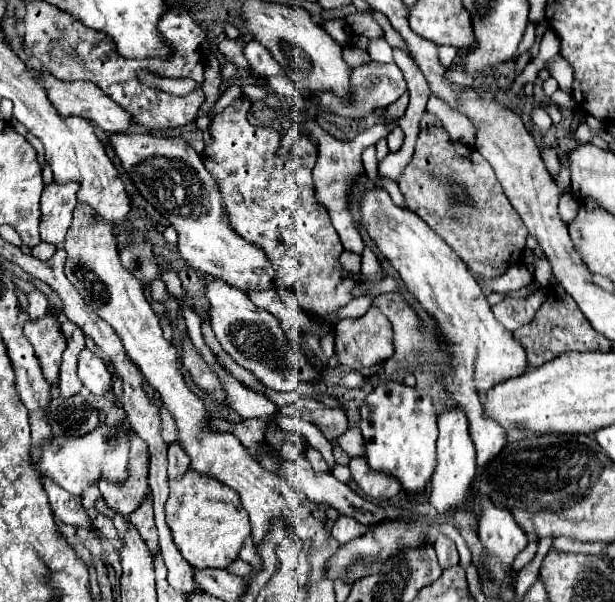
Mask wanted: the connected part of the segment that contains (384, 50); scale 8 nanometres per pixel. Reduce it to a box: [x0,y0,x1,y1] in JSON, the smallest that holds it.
[369,39,393,63]

